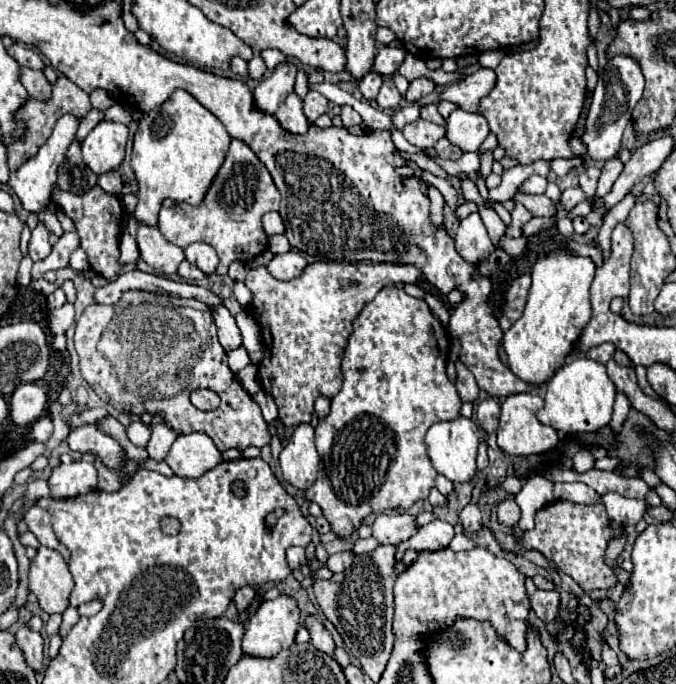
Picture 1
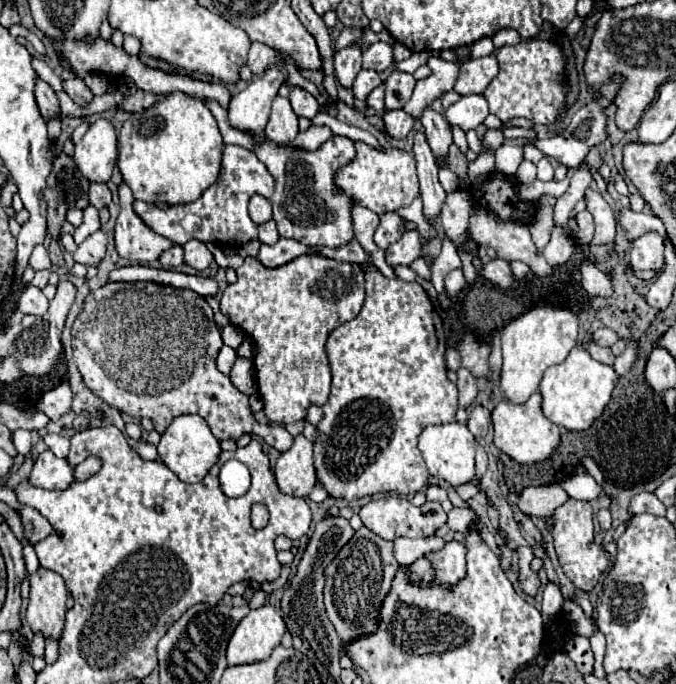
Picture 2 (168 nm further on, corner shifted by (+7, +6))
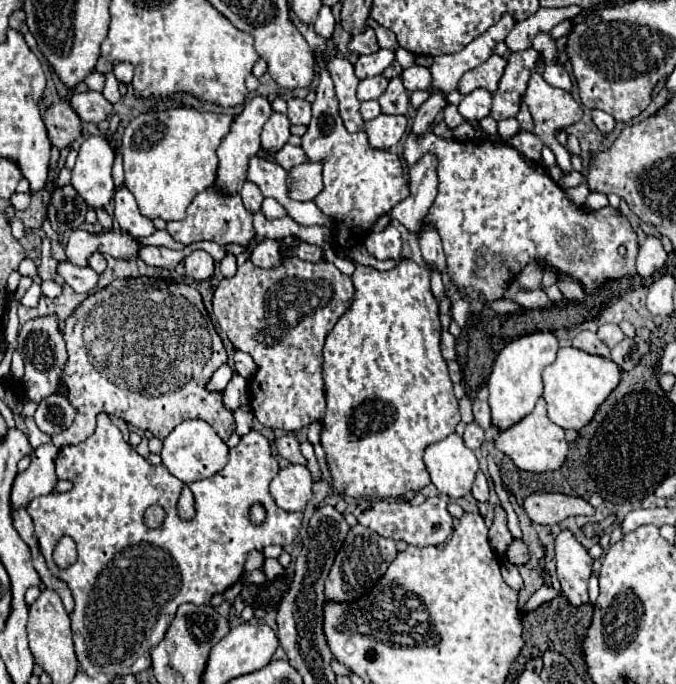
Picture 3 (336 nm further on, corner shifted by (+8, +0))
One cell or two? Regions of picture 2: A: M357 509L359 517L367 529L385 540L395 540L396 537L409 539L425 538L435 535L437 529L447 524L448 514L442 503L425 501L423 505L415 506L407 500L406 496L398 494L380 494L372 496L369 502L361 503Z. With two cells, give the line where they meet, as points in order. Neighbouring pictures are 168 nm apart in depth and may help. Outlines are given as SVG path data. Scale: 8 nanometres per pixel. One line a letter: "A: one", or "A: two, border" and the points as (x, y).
A: one

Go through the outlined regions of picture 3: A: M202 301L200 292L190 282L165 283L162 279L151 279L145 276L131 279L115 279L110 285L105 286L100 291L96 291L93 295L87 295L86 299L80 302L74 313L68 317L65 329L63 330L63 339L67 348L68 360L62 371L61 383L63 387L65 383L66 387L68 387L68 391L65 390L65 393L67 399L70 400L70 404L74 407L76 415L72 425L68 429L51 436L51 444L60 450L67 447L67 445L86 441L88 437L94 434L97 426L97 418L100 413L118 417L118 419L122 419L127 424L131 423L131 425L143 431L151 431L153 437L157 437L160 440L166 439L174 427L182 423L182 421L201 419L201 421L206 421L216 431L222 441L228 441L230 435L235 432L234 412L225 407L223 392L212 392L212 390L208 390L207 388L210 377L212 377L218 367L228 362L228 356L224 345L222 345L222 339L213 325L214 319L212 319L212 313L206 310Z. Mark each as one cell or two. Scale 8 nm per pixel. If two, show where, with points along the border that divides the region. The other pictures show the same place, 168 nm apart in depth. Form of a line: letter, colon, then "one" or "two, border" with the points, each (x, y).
A: one

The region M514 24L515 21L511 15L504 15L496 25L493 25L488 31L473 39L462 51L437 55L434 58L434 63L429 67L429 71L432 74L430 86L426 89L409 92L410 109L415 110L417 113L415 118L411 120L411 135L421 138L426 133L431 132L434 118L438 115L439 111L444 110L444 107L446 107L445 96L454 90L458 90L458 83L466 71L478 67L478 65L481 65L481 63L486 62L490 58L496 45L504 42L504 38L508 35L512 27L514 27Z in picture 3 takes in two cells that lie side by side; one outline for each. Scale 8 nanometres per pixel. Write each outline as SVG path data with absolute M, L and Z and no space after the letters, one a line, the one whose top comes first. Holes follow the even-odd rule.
M504 15L496 25L493 25L488 31L485 31L479 37L473 39L473 41L466 45L462 51L437 55L433 60L434 63L429 67L429 71L432 74L432 82L430 83L430 86L426 89L409 92L410 109L415 111L420 109L420 106L422 106L425 101L428 101L432 96L432 93L436 91L442 92L444 96L446 96L448 93L458 90L458 83L460 82L462 75L464 75L466 71L470 71L470 69L474 69L474 67L478 67L481 63L486 62L493 54L496 45L504 42L504 38L508 35L512 27L514 27L514 24L515 21L511 15Z
M434 92L428 101L425 101L420 109L417 109L416 116L412 121L410 134L417 138L424 137L426 133L431 132L434 118L439 111L446 107L445 96L442 92Z

